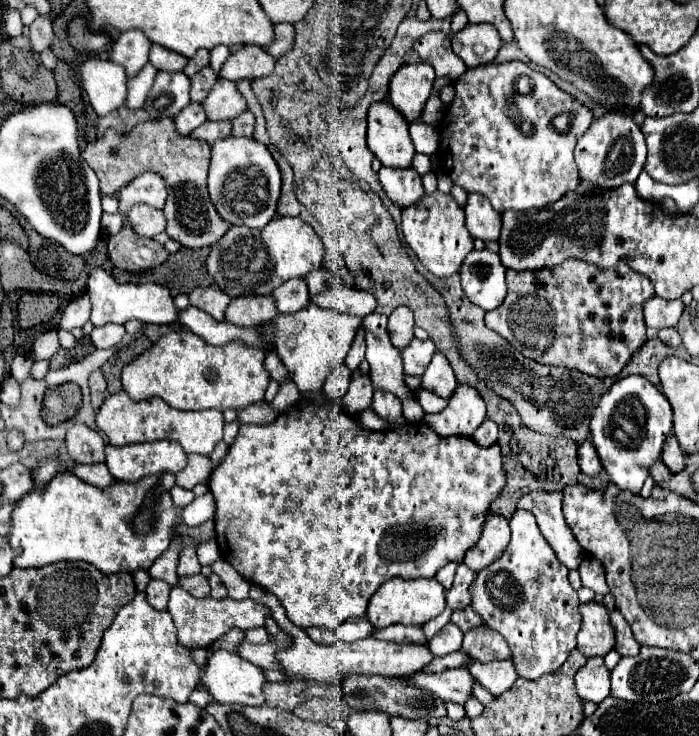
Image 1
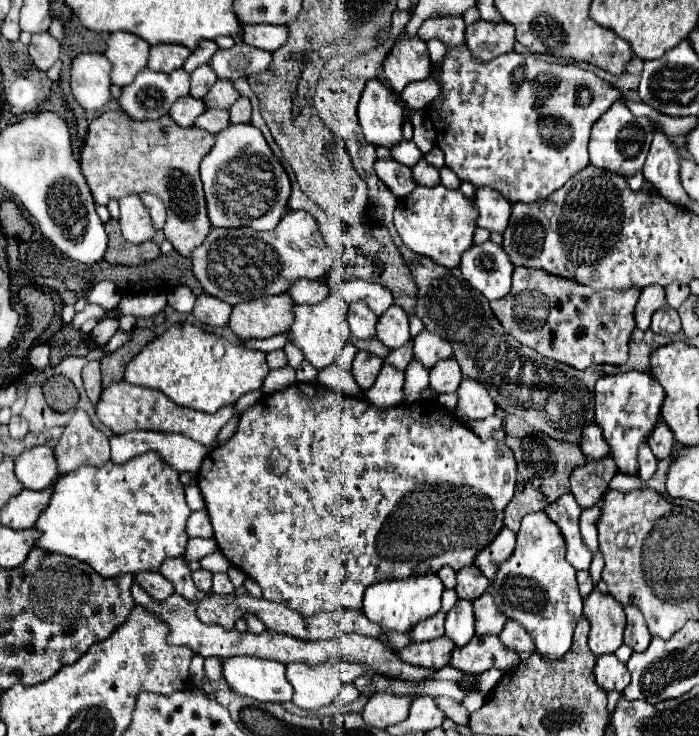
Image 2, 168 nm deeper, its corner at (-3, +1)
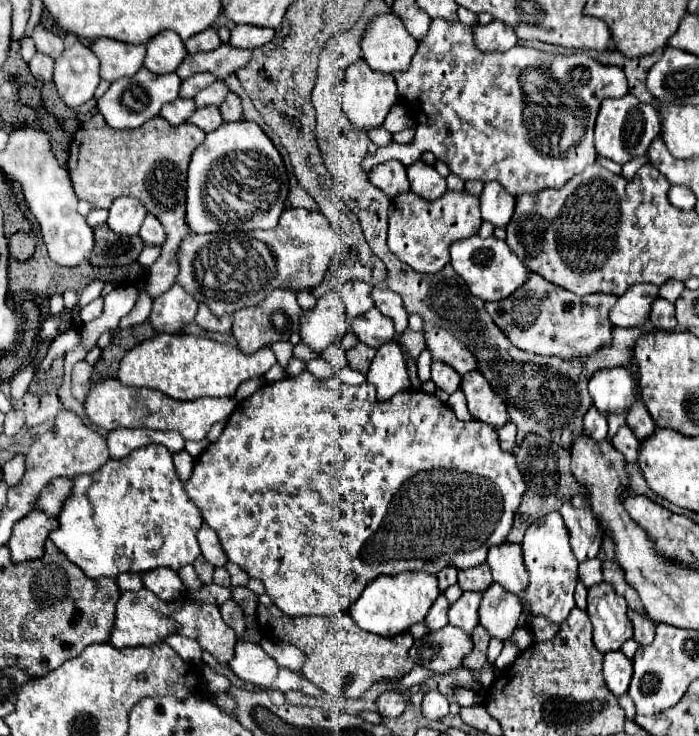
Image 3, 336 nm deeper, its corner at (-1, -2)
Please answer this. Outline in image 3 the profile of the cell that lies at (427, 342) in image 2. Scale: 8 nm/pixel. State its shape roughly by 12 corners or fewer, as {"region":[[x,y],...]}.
{"region":[[425,330],[433,360],[461,376],[479,370],[469,346],[449,330]]}

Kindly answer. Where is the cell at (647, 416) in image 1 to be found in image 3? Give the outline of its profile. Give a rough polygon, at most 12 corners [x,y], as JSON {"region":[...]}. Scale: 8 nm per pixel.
{"region":[[605,368],[589,380],[593,404],[605,414],[627,412],[639,400],[633,374]]}

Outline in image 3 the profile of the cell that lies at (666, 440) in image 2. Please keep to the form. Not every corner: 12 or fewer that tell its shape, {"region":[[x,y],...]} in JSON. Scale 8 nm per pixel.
{"region":[[641,400],[629,410],[627,426],[639,440],[655,430]]}

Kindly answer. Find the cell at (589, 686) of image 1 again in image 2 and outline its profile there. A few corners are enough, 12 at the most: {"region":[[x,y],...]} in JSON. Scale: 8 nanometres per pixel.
{"region":[[615,655],[597,657],[593,677],[603,691],[623,691],[629,671]]}

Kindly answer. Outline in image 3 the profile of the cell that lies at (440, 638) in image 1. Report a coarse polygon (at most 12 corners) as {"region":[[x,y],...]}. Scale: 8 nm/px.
{"region":[[463,592],[449,608],[449,624],[473,632],[481,592]]}

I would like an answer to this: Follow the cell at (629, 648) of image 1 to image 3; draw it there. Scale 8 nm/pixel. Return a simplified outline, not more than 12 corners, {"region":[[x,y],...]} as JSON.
{"region":[[629,610],[637,642],[651,644],[657,624],[649,616]]}

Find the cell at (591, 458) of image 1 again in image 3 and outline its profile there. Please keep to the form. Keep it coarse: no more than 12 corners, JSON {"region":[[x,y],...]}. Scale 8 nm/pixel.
{"region":[[595,406],[587,410],[585,434],[607,438],[607,418]]}

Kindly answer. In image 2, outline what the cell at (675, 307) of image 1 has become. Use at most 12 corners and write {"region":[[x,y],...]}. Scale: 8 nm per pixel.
{"region":[[645,287],[635,307],[641,331],[651,327],[655,311],[667,305],[665,289]]}

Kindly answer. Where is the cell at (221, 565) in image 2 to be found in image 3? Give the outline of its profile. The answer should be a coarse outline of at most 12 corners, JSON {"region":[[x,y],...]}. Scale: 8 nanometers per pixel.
{"region":[[149,444],[75,478],[49,538],[89,578],[179,570],[201,510]]}

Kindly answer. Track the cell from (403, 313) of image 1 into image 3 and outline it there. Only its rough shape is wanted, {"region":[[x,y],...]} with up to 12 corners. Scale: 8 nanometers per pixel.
{"region":[[377,308],[351,322],[359,342],[379,348],[395,328]]}

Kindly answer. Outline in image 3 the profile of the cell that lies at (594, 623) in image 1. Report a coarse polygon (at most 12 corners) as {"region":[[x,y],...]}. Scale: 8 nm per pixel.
{"region":[[609,582],[589,588],[587,614],[599,652],[633,636],[627,602]]}

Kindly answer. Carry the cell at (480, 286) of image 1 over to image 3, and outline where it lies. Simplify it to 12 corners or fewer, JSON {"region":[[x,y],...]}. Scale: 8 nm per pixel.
{"region":[[495,236],[453,242],[451,266],[483,302],[531,274]]}

